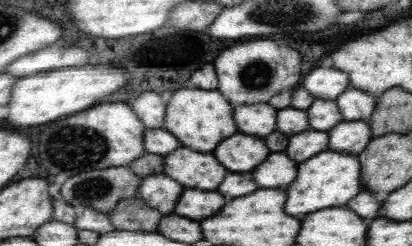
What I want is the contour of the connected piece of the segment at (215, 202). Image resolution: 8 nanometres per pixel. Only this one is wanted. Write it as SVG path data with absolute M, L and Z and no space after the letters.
M186 188L186 192L182 192L181 196L175 212L172 213L188 216L192 220L204 220L206 216L218 214L220 208L226 204L226 198L218 192L202 192L202 190Z

